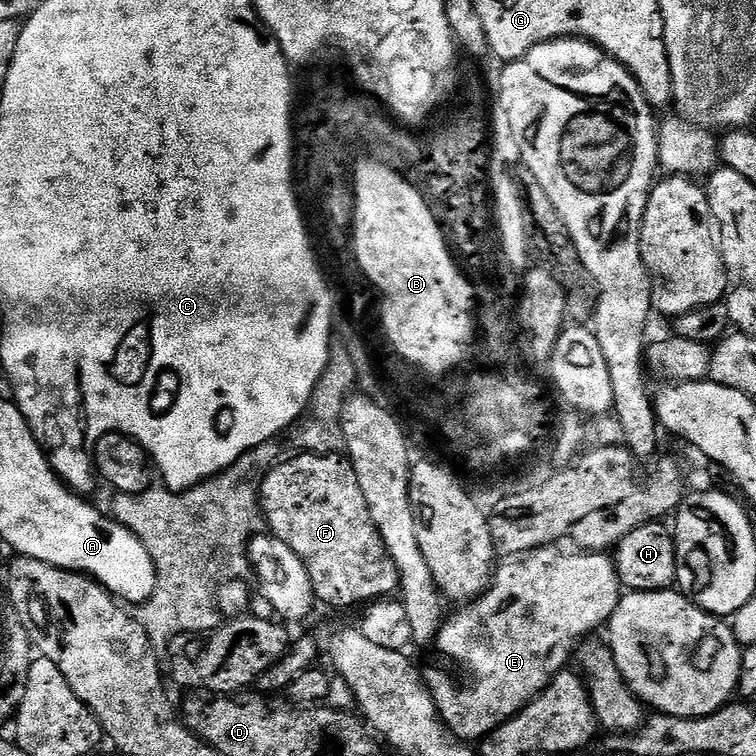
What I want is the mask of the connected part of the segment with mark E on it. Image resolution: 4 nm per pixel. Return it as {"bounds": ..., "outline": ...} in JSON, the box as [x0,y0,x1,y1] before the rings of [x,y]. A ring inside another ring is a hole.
{"bounds":[422,543,622,742],"outline":[[[559,543],[545,544],[541,548],[535,548],[532,552],[524,552],[520,556],[509,556],[499,561],[494,575],[488,585],[487,592],[482,596],[477,596],[475,600],[465,603],[461,612],[456,612],[447,617],[440,625],[440,632],[436,635],[434,648],[444,655],[444,661],[437,668],[432,668],[427,673],[423,673],[422,679],[428,685],[428,691],[432,693],[432,701],[436,704],[436,710],[440,714],[449,732],[453,736],[464,742],[476,742],[487,737],[489,732],[493,732],[498,725],[507,722],[511,716],[516,716],[524,707],[529,704],[534,697],[543,692],[545,686],[551,682],[561,671],[565,669],[568,659],[573,659],[578,648],[578,641],[587,637],[595,628],[603,629],[608,621],[612,619],[614,610],[618,606],[622,595],[622,585],[620,575],[616,572],[616,565],[611,555],[603,551],[577,550],[568,546],[564,549]]]}

